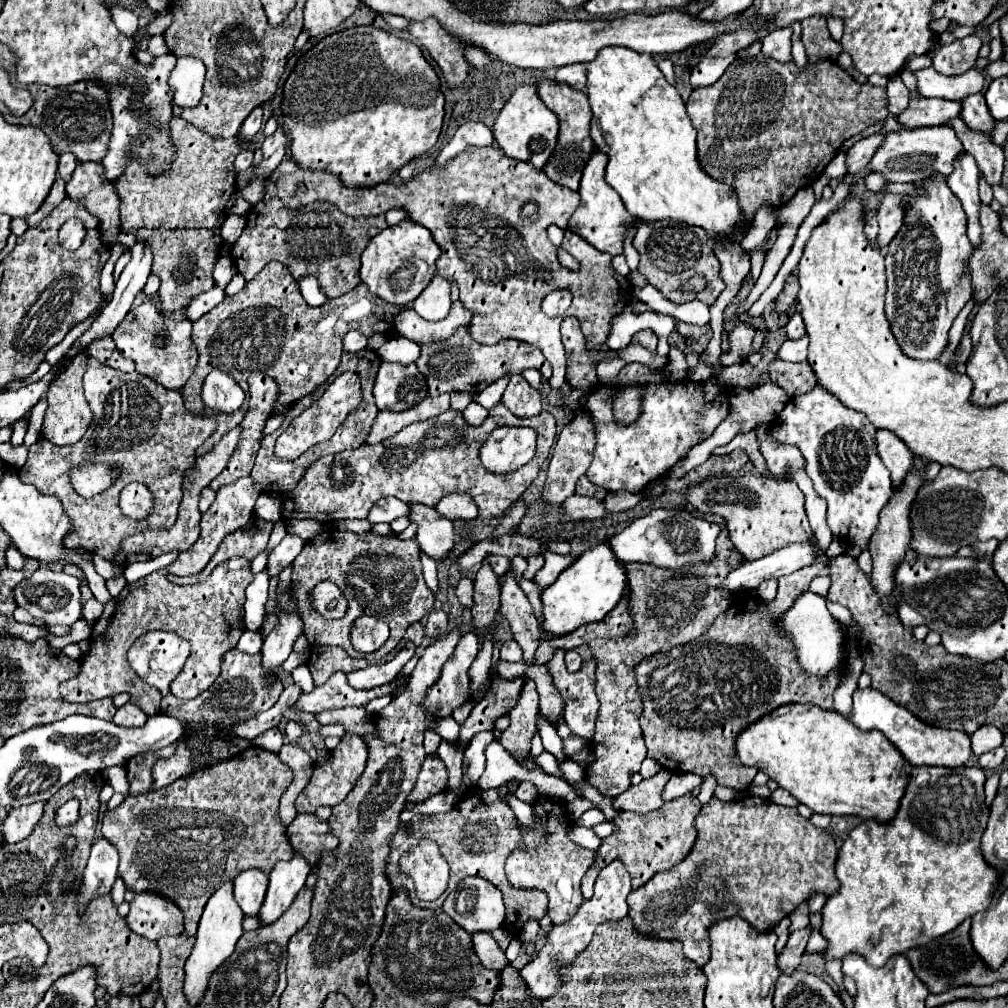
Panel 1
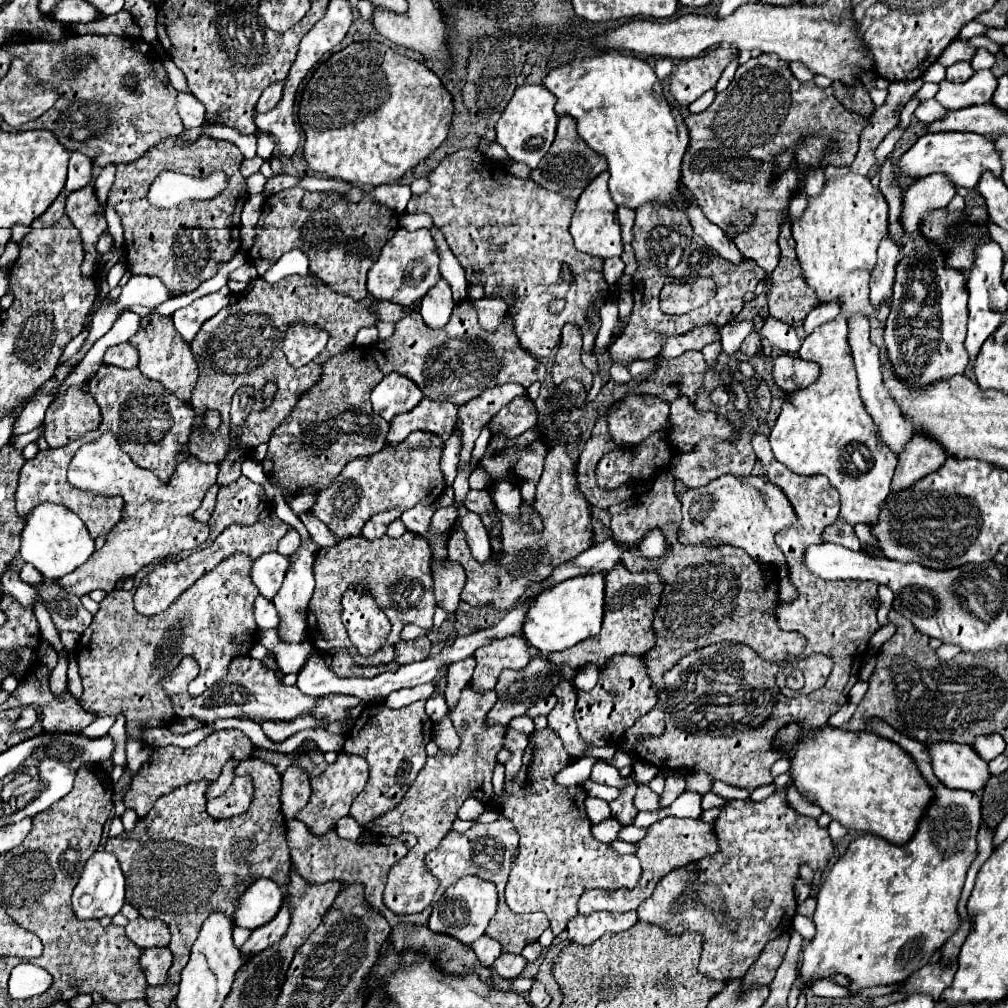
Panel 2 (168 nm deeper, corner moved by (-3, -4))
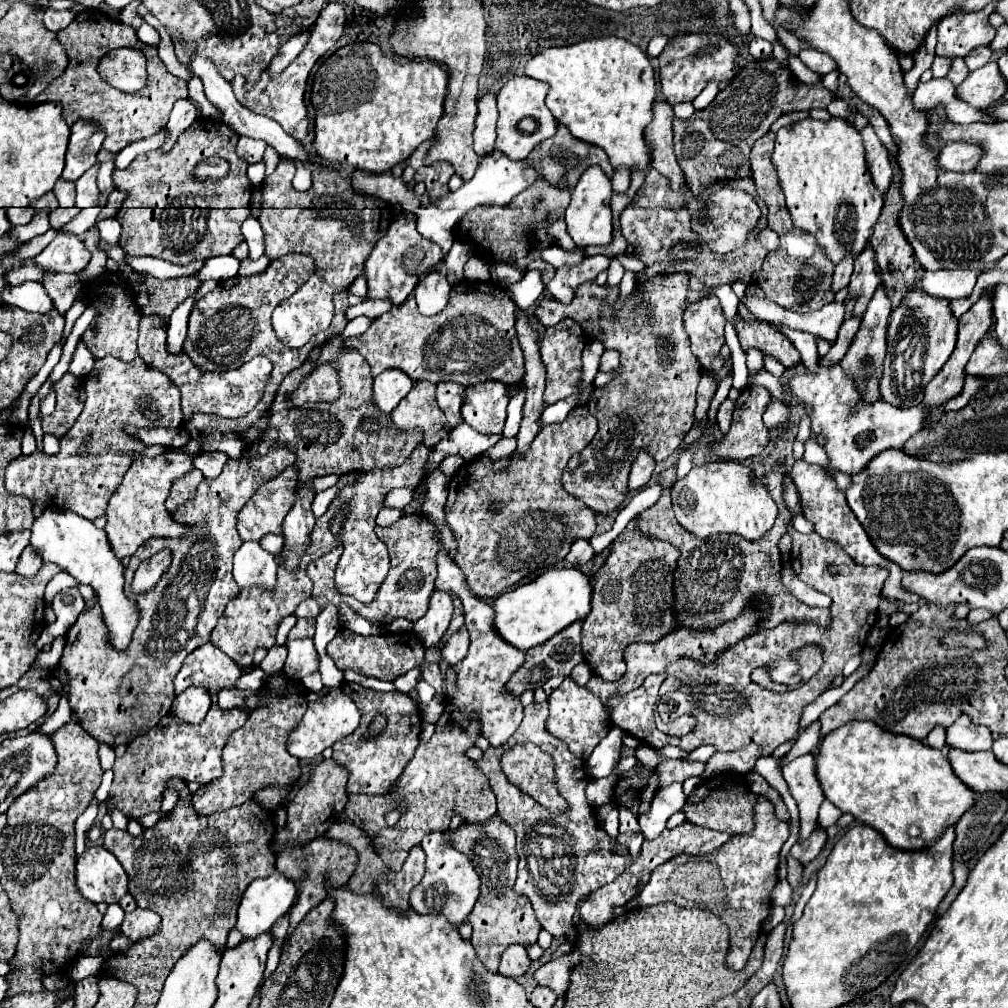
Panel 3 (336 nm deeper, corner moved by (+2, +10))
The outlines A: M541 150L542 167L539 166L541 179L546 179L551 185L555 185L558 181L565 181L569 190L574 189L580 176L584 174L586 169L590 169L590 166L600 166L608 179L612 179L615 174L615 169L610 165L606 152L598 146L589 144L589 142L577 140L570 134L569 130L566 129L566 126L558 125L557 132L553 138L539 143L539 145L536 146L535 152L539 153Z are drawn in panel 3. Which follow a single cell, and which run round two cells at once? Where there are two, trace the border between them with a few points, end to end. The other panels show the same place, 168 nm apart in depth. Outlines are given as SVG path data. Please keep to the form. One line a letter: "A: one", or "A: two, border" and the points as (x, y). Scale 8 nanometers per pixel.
A: one

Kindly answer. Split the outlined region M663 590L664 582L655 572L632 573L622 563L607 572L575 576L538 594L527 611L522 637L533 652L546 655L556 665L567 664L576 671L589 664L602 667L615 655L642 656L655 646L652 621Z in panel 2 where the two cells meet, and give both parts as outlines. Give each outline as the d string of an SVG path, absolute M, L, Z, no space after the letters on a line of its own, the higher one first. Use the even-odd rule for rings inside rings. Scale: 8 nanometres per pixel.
M622 563L617 564L606 572L606 611L599 634L586 638L566 651L551 652L548 658L556 665L567 664L567 667L578 671L589 664L602 667L615 655L642 656L655 646L652 621L663 590L664 582L655 572L632 573Z
M606 572L575 576L538 594L527 611L522 637L533 652L549 657L551 652L566 651L586 638L598 635L604 611L606 611Z

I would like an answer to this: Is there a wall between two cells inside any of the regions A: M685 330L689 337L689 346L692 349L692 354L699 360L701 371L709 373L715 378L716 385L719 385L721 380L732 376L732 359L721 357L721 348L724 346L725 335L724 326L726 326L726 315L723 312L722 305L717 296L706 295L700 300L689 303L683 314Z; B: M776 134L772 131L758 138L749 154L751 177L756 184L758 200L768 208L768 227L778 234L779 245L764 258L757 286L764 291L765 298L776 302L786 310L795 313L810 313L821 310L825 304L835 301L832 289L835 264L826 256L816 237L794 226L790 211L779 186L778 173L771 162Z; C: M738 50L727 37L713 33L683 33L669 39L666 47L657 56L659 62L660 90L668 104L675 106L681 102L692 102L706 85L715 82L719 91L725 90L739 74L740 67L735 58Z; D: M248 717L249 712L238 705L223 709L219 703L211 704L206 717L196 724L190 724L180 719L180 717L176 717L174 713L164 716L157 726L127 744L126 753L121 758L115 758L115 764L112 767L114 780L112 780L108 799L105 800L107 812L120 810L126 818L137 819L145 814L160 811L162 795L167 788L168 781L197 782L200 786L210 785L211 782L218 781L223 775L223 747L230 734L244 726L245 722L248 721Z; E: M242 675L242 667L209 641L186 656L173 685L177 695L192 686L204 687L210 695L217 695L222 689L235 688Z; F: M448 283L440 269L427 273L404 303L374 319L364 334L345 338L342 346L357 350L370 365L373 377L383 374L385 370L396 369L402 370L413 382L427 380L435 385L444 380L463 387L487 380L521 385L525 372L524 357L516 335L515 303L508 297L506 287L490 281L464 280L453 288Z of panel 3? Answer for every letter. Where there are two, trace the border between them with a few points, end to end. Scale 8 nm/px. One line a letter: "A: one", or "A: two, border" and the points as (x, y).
A: one
B: one
C: one
D: one
E: one
F: two, border (451, 288), (447, 303), (434, 315), (421, 313), (417, 309), (413, 295)

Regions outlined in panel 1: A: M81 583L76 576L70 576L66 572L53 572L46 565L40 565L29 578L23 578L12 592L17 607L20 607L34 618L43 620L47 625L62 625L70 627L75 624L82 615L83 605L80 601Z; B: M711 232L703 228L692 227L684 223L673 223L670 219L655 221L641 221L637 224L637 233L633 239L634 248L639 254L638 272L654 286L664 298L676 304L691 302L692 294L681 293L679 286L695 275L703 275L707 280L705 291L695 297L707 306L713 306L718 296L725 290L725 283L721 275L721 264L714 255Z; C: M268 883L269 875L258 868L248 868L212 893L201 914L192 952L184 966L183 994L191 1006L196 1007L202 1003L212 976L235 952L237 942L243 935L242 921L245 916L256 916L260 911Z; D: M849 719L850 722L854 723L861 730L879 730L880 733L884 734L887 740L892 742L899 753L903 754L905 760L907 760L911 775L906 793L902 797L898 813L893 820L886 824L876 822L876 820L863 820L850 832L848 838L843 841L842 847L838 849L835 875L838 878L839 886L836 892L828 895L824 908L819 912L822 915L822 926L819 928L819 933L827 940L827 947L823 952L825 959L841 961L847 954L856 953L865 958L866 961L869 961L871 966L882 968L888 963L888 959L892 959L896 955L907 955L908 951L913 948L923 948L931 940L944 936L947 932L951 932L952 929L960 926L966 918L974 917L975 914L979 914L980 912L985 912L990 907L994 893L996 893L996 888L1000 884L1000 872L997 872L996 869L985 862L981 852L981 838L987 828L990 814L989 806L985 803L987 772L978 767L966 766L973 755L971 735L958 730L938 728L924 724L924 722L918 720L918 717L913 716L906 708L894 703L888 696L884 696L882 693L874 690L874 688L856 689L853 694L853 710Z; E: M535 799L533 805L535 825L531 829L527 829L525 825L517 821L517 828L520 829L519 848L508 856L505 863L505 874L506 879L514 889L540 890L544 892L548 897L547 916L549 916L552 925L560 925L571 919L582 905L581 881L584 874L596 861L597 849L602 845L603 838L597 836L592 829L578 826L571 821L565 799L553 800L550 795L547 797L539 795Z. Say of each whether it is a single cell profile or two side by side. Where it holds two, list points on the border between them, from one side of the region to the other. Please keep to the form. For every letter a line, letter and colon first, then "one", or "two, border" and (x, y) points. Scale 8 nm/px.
A: one
B: one
C: two, border (233, 881), (233, 899), (244, 916)
D: two, border (965, 766), (920, 765), (910, 767)
E: two, border (573, 822), (567, 828), (567, 835), (584, 847), (596, 851)

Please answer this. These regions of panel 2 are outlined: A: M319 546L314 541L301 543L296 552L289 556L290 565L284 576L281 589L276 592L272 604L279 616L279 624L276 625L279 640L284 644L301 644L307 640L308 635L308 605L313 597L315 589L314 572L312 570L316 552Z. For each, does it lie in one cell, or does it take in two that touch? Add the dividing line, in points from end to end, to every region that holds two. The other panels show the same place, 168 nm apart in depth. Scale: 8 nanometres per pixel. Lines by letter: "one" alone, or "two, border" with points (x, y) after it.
A: one

